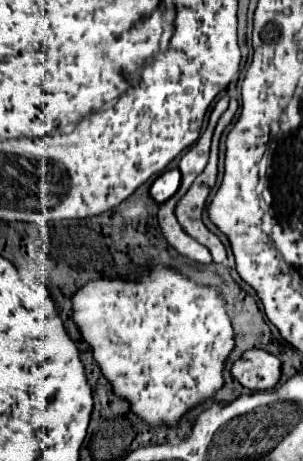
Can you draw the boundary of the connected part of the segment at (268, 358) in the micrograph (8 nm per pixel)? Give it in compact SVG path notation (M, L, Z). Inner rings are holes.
M248 350L232 366L232 376L250 390L272 390L282 376L278 356L264 350Z

